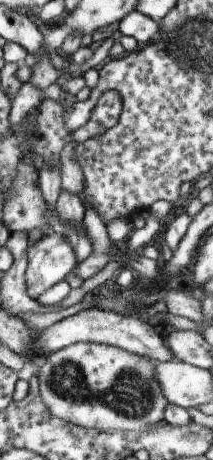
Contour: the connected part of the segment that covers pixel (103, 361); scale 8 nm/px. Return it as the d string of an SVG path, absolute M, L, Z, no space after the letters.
M78 342L51 354L40 366L40 395L59 420L97 430L149 431L164 420L169 403L157 381L154 360L108 344Z

